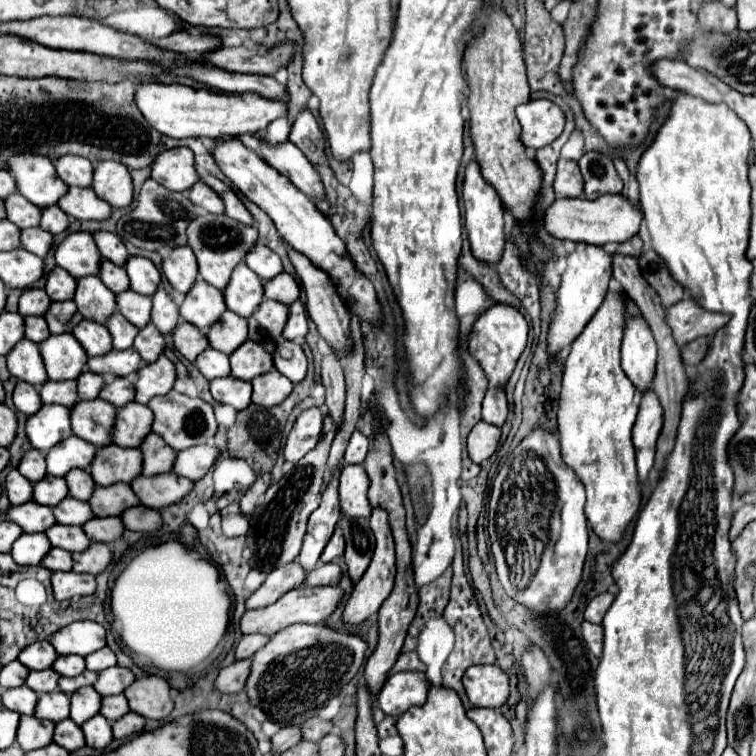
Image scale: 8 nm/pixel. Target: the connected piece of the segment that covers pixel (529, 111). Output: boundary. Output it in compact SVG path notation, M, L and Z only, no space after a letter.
M535 99L517 107L521 123L521 139L529 149L541 149L551 145L565 127L565 113L559 105L549 99Z

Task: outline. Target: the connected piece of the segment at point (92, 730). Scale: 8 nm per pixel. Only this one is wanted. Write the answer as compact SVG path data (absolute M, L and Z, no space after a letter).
M103 715L91 717L87 723L81 725L81 729L85 733L87 745L93 747L93 749L105 749L111 743L111 739L113 739L111 725L109 725L109 721Z

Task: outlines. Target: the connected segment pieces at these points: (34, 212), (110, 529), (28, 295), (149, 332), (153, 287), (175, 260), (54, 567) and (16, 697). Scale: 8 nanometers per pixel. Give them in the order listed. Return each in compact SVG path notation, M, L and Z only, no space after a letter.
M21 193L11 195L5 199L7 205L7 219L15 223L19 229L27 227L39 227L41 221L41 209L33 203L29 203Z
M95 517L95 519L91 519L91 523L83 525L83 531L95 543L111 543L123 535L125 525L119 517L105 517L105 519Z
M27 289L19 299L19 313L23 317L29 317L29 315L43 317L49 307L51 307L51 299L45 293L45 289Z
M149 323L147 327L143 327L139 331L133 347L139 351L139 355L143 357L143 361L155 363L155 359L165 351L165 337L157 331L157 327L153 327Z
M129 257L125 271L131 279L131 289L141 295L153 295L161 283L161 271L145 257Z
M189 245L173 249L173 253L163 261L163 273L173 285L173 289L185 295L193 287L199 275L193 249Z
M53 547L53 549L47 553L47 557L43 559L41 565L47 567L47 569L51 569L51 571L71 571L71 567L73 567L73 557L71 557L71 553Z
M27 685L25 687L15 687L11 691L1 691L1 701L7 709L17 711L21 715L35 715L35 705L37 705L37 693L31 691Z

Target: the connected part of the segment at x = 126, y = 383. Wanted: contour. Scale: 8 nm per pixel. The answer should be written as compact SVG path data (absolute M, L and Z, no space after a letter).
M115 377L113 381L109 381L103 387L99 397L109 401L111 405L115 405L119 409L119 407L125 407L127 403L131 403L135 399L135 387L127 377Z

